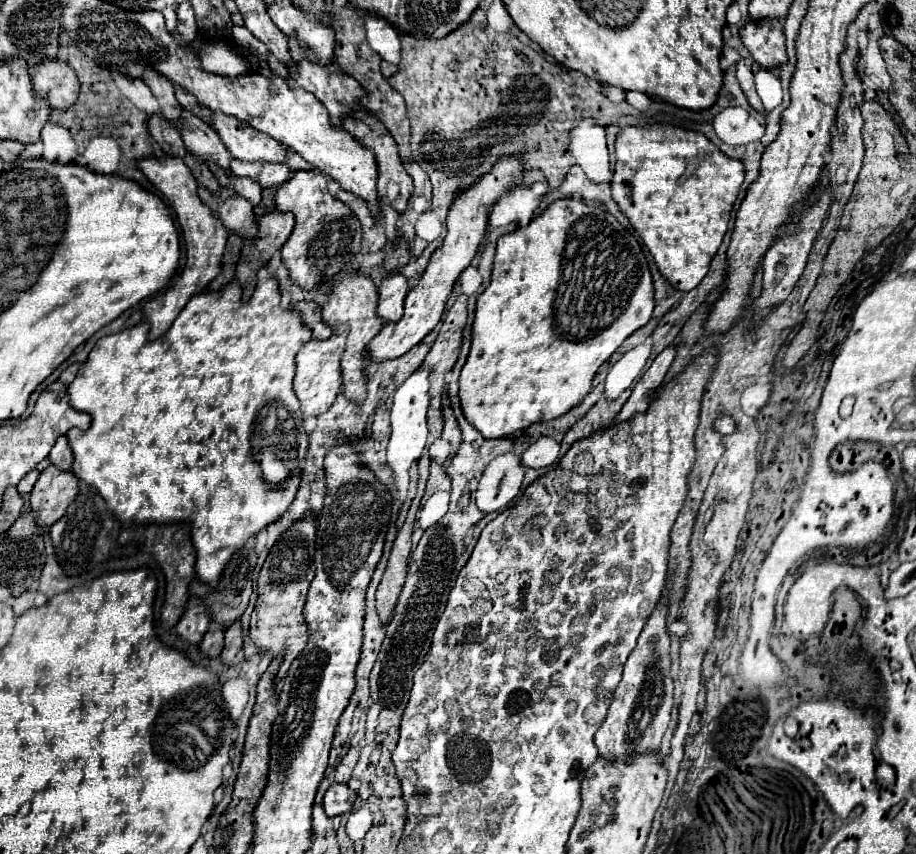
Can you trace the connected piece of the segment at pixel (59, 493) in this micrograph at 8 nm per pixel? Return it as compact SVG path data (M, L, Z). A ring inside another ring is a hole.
M50 465L40 473L32 493L30 505L40 527L54 525L66 511L66 507L78 495L78 477L72 471L62 471Z

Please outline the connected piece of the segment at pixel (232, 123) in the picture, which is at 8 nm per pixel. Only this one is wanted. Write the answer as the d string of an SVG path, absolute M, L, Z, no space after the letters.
M212 113L210 125L220 135L226 149L232 153L234 159L242 161L270 161L270 163L284 163L286 147L274 141L268 135L254 131L252 127L240 123L236 118Z

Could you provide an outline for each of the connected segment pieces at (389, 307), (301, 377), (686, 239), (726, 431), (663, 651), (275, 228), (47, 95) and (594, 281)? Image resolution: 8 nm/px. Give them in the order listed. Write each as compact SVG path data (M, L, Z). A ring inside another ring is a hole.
M400 273L388 275L378 289L380 303L378 303L378 315L384 321L398 321L404 313L404 299L408 293L406 277Z
M332 333L330 339L326 341L318 341L318 339L310 339L296 355L296 377L294 377L294 391L300 399L300 407L304 417L310 415L322 415L324 411L330 409L330 405L334 403L336 395L342 389L342 371L340 371L340 357L344 353L344 343L346 343L346 335L338 335Z
M626 127L616 139L612 199L642 237L664 279L674 289L692 291L708 273L710 261L724 239L730 211L738 199L744 175L744 165L738 159L724 157L724 153L714 147L714 143L710 143L710 139L706 139L702 133L672 127L664 127L660 131L648 127Z
M722 415L722 417L718 417L718 419L714 421L712 429L716 429L720 435L730 435L730 433L736 429L736 427L734 427L734 419Z
M662 593L654 613L646 621L638 637L638 645L624 665L624 675L614 689L608 715L594 735L596 747L604 759L620 759L624 755L660 749L660 741L670 723L670 711L674 705L674 681L670 677L670 637L666 631L666 617L668 597Z
M272 211L258 219L258 235L244 241L242 257L236 267L236 281L244 283L244 301L252 297L256 287L256 271L268 263L268 259L286 243L294 229L294 215Z
M50 59L42 63L42 67L34 67L32 81L36 93L44 97L52 109L68 109L76 103L80 93L76 71L58 59Z
M572 197L554 201L542 215L532 219L528 227L520 227L514 233L508 233L508 235L498 239L492 281L476 301L476 315L474 315L474 325L472 325L472 349L470 349L466 365L462 367L462 373L460 373L458 397L460 397L464 417L486 439L500 439L500 437L506 437L518 429L526 429L534 423L562 417L572 407L576 407L576 403L582 403L582 399L592 389L592 379L594 379L598 367L602 363L610 361L614 351L634 331L638 331L640 327L644 327L652 319L652 309L654 309L652 275L650 275L646 257L644 257L638 241L608 211L602 211L600 207L590 207L584 201L576 201Z

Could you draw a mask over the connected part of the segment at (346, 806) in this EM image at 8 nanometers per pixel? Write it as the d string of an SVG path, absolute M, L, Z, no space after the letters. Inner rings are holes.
M336 783L324 795L324 811L328 817L344 815L344 813L352 811L354 801L356 801L356 793L348 785Z

